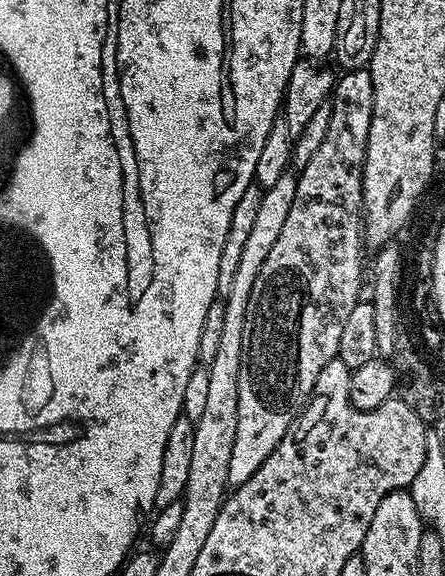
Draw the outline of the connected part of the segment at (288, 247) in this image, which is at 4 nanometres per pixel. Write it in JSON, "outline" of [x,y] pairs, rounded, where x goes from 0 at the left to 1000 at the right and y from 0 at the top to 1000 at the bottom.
{"outline":[[[822,120],[818,123],[775,123],[773,128],[751,142],[748,161],[744,167],[744,210],[735,219],[733,238],[726,248],[710,260],[708,269],[699,273],[699,280],[681,292],[674,292],[672,302],[665,306],[667,319],[663,321],[663,342],[654,349],[654,363],[647,365],[645,384],[638,385],[636,398],[629,399],[627,415],[609,431],[609,439],[600,441],[600,450],[582,467],[582,477],[569,490],[569,500],[562,509],[562,523],[551,543],[553,556],[564,557],[578,566],[578,582],[564,578],[548,583],[544,599],[544,627],[537,634],[537,700],[535,700],[535,745],[528,753],[528,773],[519,785],[519,804],[515,818],[515,839],[524,845],[546,842],[546,835],[555,835],[573,821],[573,814],[582,814],[582,807],[591,807],[591,800],[600,800],[600,793],[609,790],[618,780],[618,773],[627,773],[627,766],[645,752],[649,740],[667,729],[670,720],[685,710],[688,700],[694,698],[706,684],[712,670],[712,656],[726,641],[726,634],[735,634],[735,627],[757,622],[757,608],[762,606],[762,585],[771,585],[771,571],[762,563],[775,554],[775,540],[762,536],[748,547],[751,563],[748,575],[735,563],[721,561],[730,554],[730,547],[721,542],[721,526],[730,526],[739,519],[739,512],[730,505],[748,505],[748,512],[757,519],[766,519],[775,512],[775,505],[802,505],[811,498],[811,429],[816,431],[816,354],[811,349],[811,309],[816,307],[816,293],[820,292],[820,267],[825,266],[825,234],[834,231],[834,189],[843,182],[843,155],[834,148],[834,127]]]}

